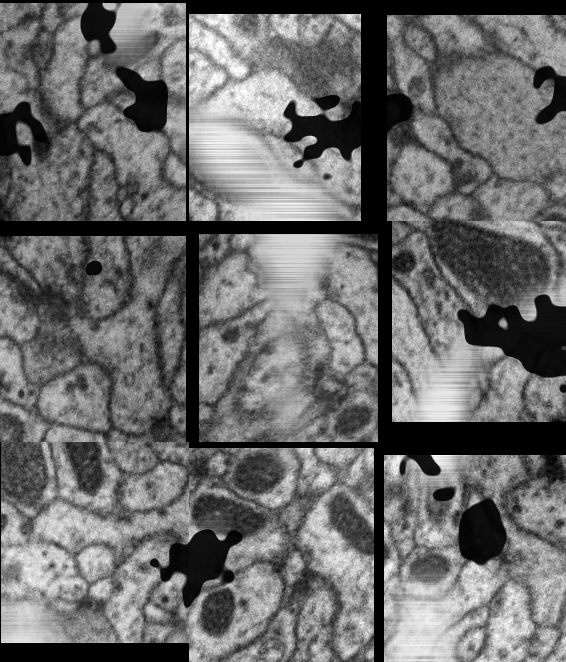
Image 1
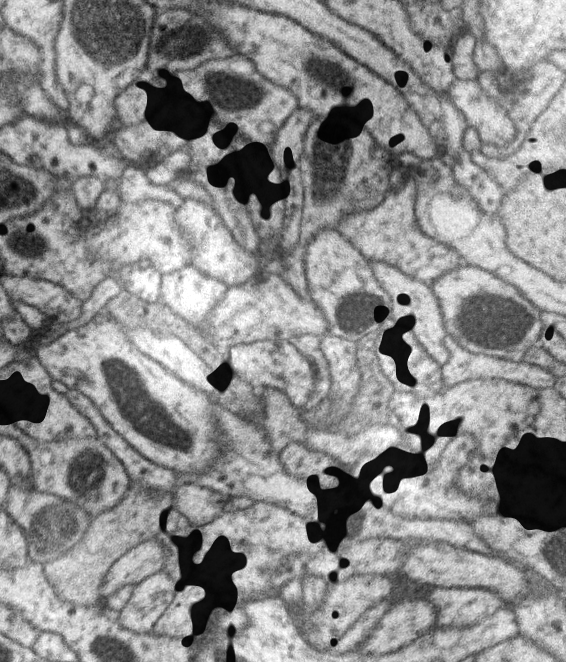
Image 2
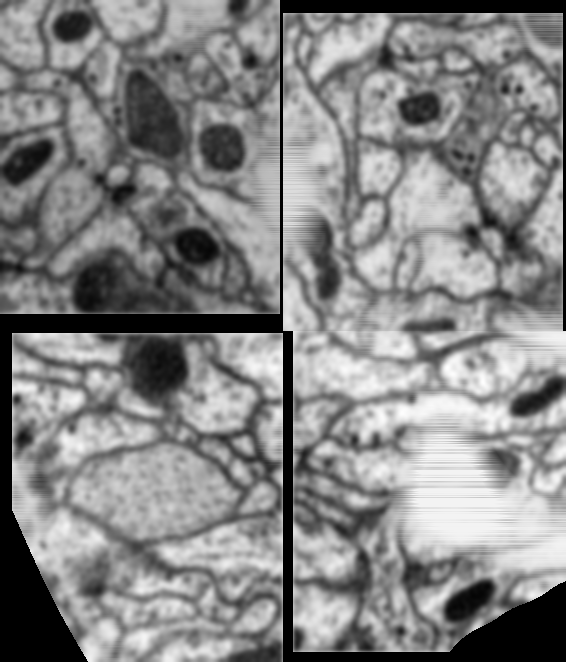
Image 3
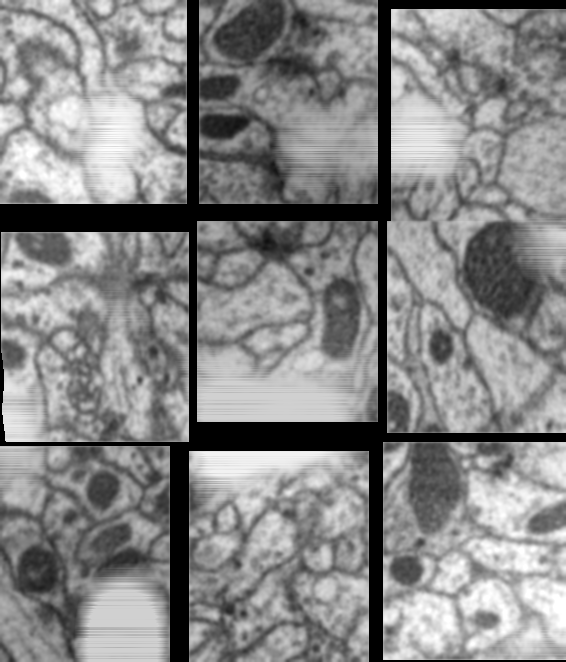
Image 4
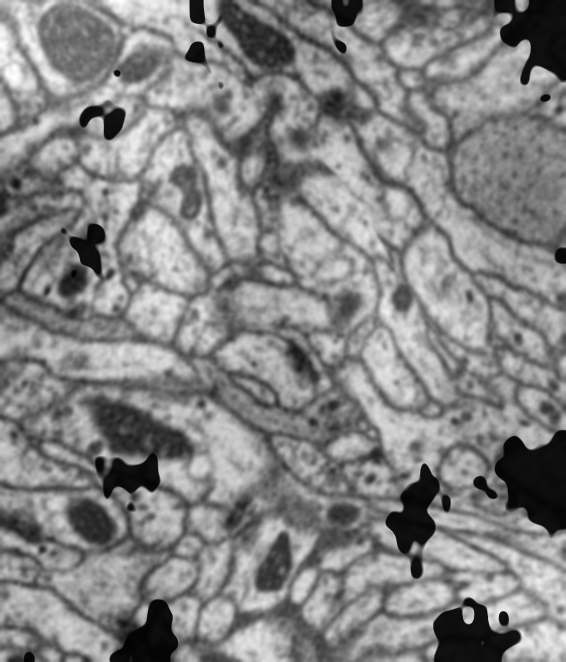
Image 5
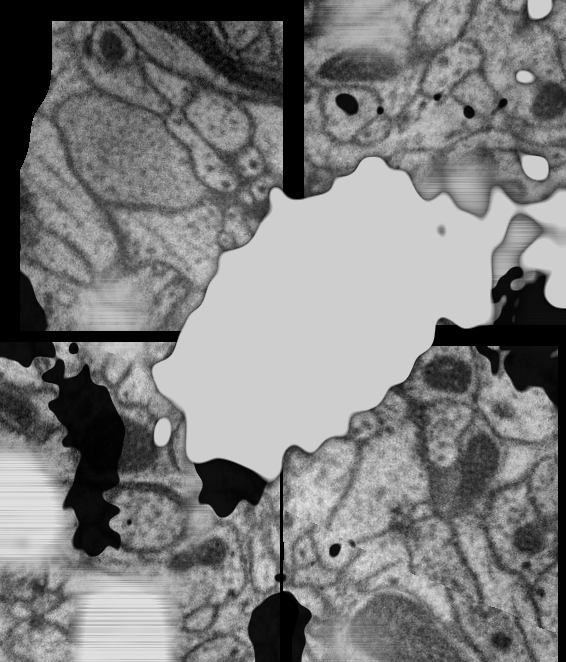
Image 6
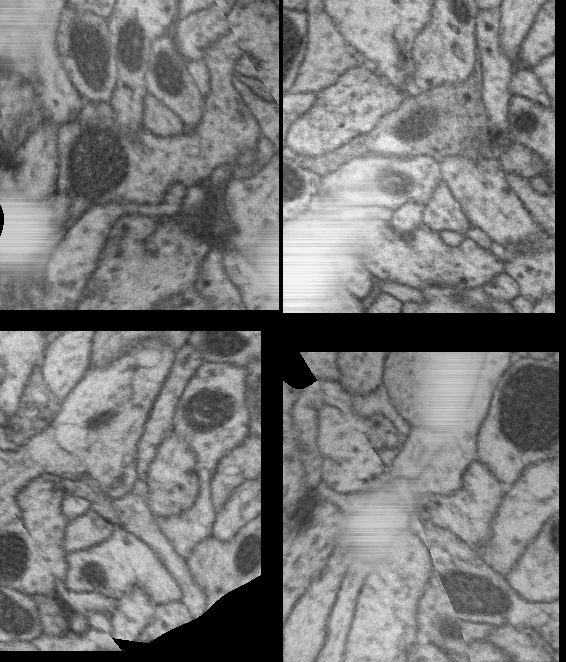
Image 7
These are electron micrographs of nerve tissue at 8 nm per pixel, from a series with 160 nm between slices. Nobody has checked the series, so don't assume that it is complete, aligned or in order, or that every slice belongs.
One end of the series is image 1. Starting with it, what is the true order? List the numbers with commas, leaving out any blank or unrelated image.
1, 6, 3, 4, 7, 2, 5

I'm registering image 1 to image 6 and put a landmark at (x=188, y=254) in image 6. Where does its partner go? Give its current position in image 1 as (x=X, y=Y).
(x=461, y=27)

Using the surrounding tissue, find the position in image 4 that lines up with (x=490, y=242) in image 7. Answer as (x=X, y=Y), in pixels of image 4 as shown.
(x=279, y=510)

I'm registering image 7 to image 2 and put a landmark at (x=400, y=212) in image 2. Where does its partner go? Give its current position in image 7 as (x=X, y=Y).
(x=454, y=514)

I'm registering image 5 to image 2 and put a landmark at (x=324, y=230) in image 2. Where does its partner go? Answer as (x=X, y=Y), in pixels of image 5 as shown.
(x=306, y=217)

